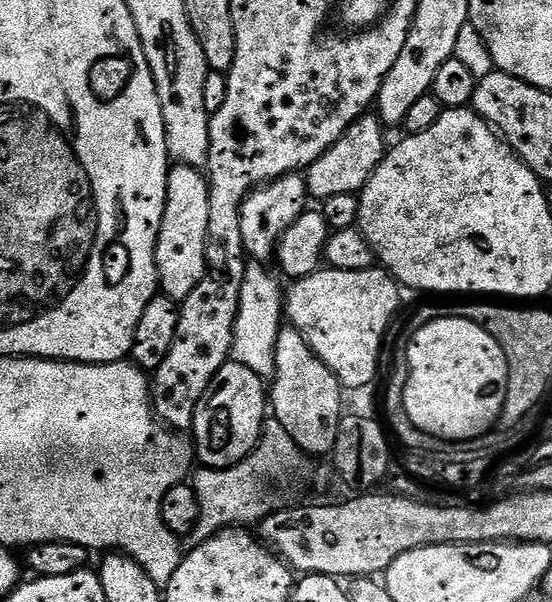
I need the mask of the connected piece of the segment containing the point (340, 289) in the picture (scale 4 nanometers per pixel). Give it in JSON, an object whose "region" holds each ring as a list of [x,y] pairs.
{"region":[[[320,268],[290,285],[291,290],[289,286],[285,294],[286,321],[337,376],[340,386],[351,391],[369,385],[379,370],[379,349],[383,346],[387,325],[399,306],[399,283],[382,268]]]}

